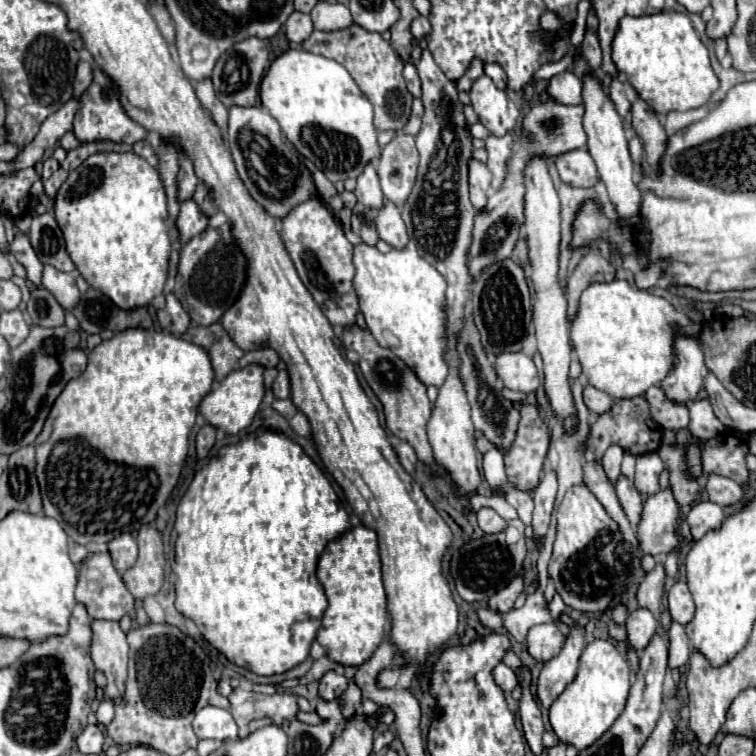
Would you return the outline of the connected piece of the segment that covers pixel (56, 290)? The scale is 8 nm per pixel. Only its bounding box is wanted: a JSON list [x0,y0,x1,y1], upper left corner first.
[42,265,80,309]

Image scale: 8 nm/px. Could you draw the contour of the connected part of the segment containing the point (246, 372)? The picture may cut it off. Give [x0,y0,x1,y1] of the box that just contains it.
[198,365,264,435]

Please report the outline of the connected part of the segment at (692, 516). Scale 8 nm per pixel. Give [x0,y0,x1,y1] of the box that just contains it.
[686,501,724,541]

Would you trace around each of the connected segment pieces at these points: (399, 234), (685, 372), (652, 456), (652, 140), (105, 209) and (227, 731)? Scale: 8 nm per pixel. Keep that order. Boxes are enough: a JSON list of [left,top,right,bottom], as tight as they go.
[[376,201,408,249],[660,337,704,405],[634,453,664,495],[632,97,668,173],[54,153,170,309],[194,707,238,739]]

